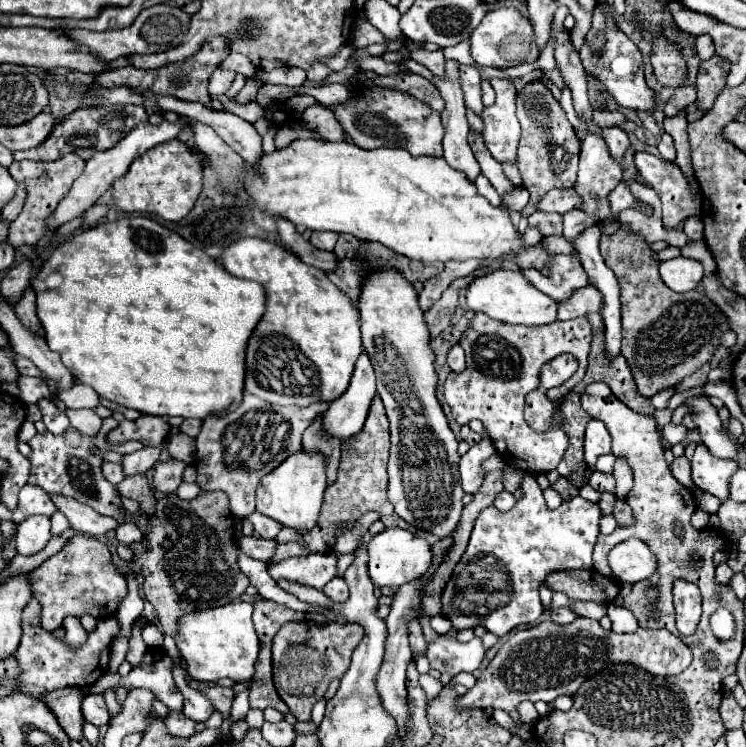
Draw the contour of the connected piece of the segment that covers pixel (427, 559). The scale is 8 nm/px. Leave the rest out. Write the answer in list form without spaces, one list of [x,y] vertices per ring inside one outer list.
[[[388,527],[378,535],[374,535],[368,543],[368,575],[376,587],[398,589],[400,585],[424,575],[430,563],[432,563],[432,551],[426,539],[416,537],[414,533],[400,527]]]

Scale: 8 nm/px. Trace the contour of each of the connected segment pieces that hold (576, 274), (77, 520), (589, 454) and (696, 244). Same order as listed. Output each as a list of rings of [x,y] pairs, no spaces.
[[[552,255],[548,261],[548,271],[550,271],[550,275],[544,275],[542,271],[538,273],[532,267],[532,269],[522,269],[522,275],[536,289],[546,293],[554,301],[564,301],[570,297],[570,293],[574,289],[588,285],[588,277],[586,277],[582,265],[570,255]]]
[[[52,495],[52,501],[56,503],[58,511],[62,511],[68,517],[72,529],[76,529],[78,533],[102,539],[106,533],[118,529],[118,521],[114,517],[104,517],[104,515],[96,513],[94,509],[80,505],[78,501],[72,501],[66,497],[56,497],[56,495]]]
[[[592,419],[586,427],[586,439],[584,439],[584,459],[588,465],[594,465],[600,455],[612,453],[612,437],[606,429],[606,425],[598,419]]]
[[[690,241],[686,247],[680,249],[682,251],[682,257],[688,257],[688,259],[694,259],[698,263],[702,263],[704,267],[704,275],[712,275],[716,269],[714,269],[714,257],[710,255],[708,247],[704,245],[704,241]]]

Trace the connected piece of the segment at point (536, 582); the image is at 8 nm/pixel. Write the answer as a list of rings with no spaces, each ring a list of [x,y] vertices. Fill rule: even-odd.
[[[534,475],[522,479],[522,491],[524,497],[510,511],[504,513],[490,505],[478,515],[466,553],[446,583],[442,613],[458,631],[484,625],[504,637],[522,623],[532,625],[544,611],[538,591],[552,571],[592,569],[592,549],[602,517],[598,503],[574,497],[558,509],[548,509]]]

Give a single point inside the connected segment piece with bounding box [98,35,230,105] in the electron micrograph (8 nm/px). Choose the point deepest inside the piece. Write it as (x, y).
(188, 79)

